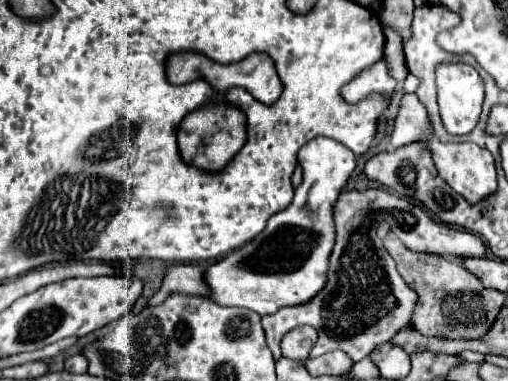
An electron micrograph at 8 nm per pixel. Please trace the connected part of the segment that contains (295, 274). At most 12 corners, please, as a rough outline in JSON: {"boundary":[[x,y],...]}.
{"boundary":[[330,137],[256,239],[204,271],[206,299],[268,315],[324,287],[332,207],[356,157]]}

